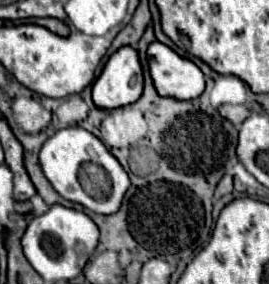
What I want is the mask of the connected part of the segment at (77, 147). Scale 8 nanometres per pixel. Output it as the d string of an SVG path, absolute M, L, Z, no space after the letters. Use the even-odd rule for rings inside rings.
M66 127L66 129L60 129L56 131L40 149L40 165L42 165L42 171L44 175L48 177L48 181L52 183L52 187L68 201L72 203L80 203L84 205L86 209L94 211L94 213L100 213L100 215L112 215L120 209L122 205L122 199L124 199L124 193L128 191L130 187L130 177L126 173L126 169L118 163L118 159L104 147L104 143L92 135L90 131L82 129L82 127ZM86 161L94 161L98 165L102 165L110 177L110 183L112 183L112 195L108 195L104 201L94 201L90 195L86 195L78 183L78 169L82 163Z

